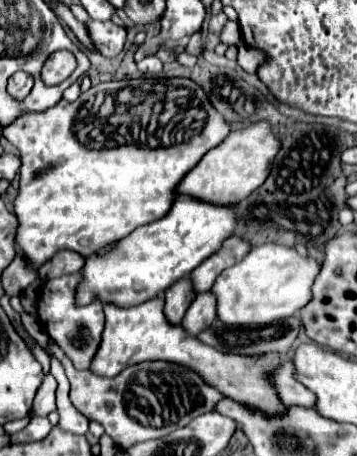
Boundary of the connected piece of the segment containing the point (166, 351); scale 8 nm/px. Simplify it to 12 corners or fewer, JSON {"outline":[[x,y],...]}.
{"outline":[[158,297],[104,305],[90,371],[116,377],[162,359],[192,369],[266,419],[286,411],[280,353],[222,353],[186,337]]}

